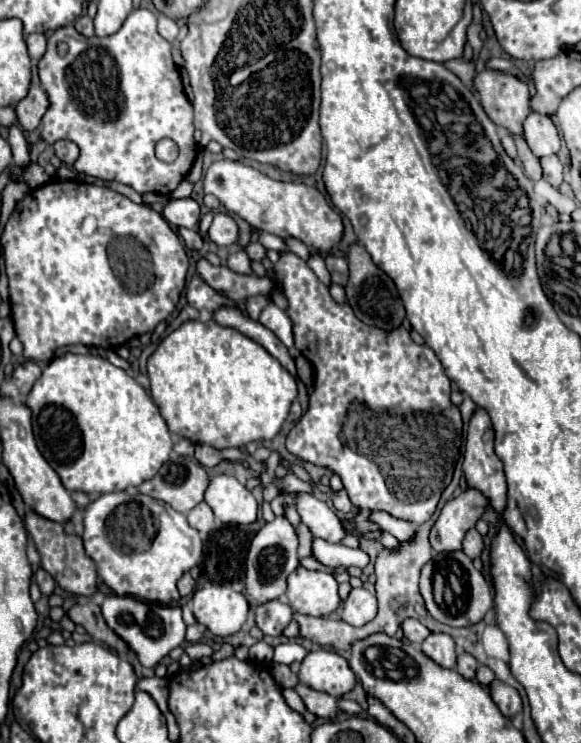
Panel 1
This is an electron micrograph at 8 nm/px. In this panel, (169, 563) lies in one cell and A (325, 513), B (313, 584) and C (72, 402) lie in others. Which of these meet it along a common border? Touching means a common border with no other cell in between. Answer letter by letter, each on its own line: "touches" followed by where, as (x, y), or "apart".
A: apart
B: apart
C: touches (120, 490)

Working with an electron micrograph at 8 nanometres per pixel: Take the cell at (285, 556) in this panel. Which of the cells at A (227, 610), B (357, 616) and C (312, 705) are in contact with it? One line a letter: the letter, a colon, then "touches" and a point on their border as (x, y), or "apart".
A: touches (248, 601)
B: apart
C: apart

